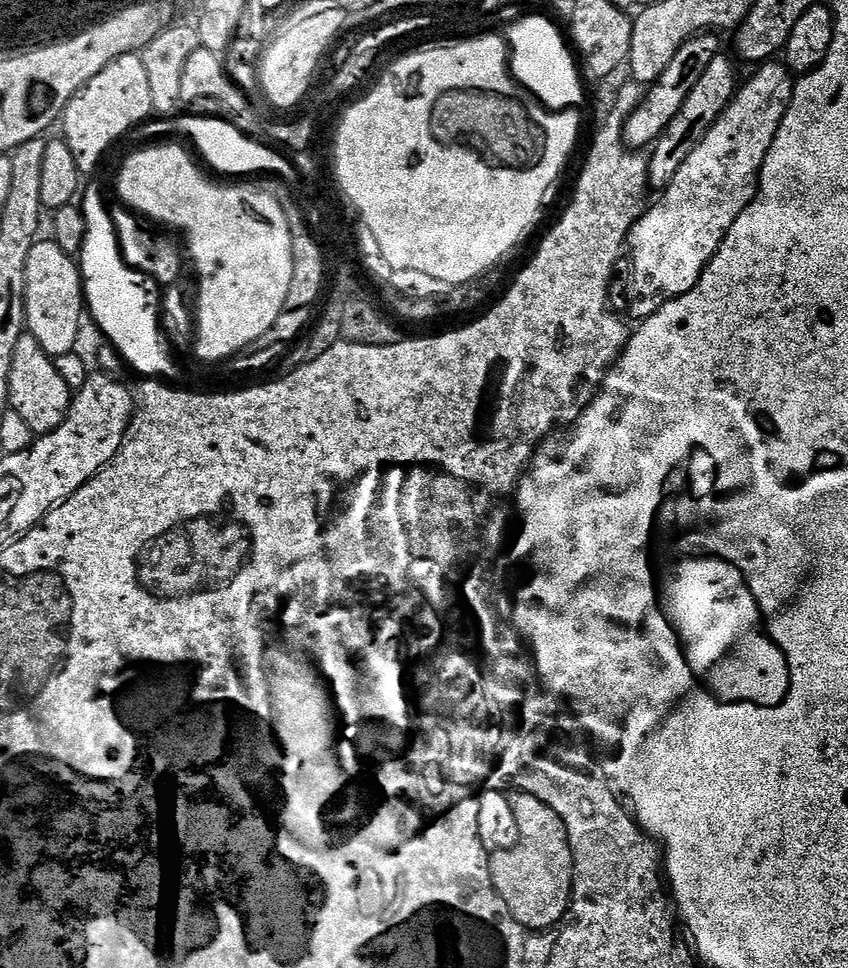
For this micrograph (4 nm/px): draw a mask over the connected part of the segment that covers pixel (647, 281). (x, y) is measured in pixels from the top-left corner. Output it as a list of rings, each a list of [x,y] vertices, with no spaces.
[[[764,62],[748,81],[739,85],[738,91],[724,113],[710,126],[710,130],[690,150],[690,158],[678,166],[678,174],[669,182],[667,188],[659,193],[660,201],[653,203],[645,211],[644,217],[633,226],[628,235],[627,255],[632,255],[632,301],[628,304],[628,312],[636,322],[646,319],[650,314],[662,310],[666,302],[674,298],[682,298],[702,278],[702,270],[714,258],[718,246],[726,238],[730,226],[738,222],[742,210],[750,206],[760,186],[762,162],[766,162],[766,154],[778,134],[778,126],[786,114],[788,104],[792,100],[794,87],[793,73],[783,63]]]

